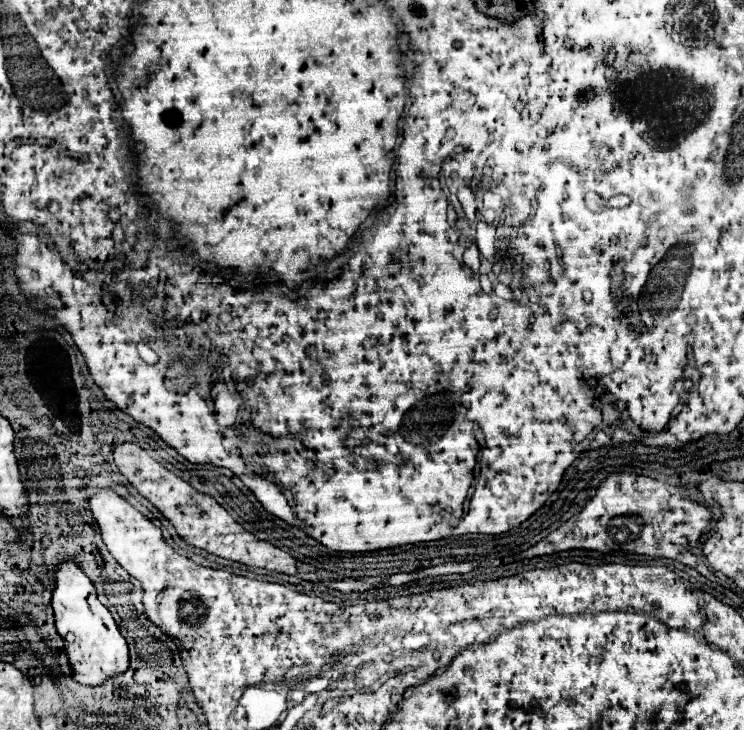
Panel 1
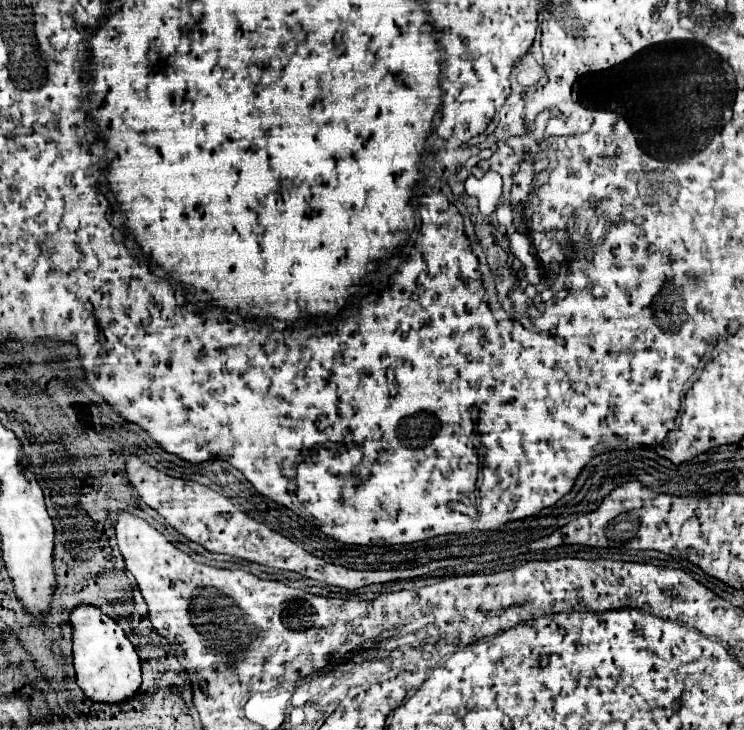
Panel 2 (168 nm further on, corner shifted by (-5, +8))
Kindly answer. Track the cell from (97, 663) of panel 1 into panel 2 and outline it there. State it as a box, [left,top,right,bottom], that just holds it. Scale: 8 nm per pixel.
[69,604,141,702]

